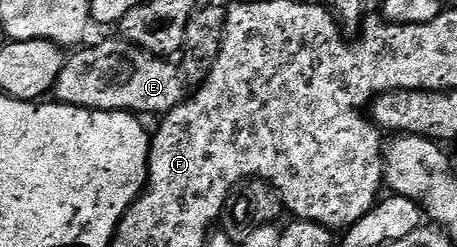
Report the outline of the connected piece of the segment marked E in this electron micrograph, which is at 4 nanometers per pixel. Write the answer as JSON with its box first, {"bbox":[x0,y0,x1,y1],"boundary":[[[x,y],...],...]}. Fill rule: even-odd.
{"bbox":[53,36,189,116],"boundary":[[[118,36],[96,46],[84,45],[64,61],[53,91],[54,101],[86,110],[126,110],[136,116],[168,114],[185,101],[189,86],[182,69],[166,57],[151,54]],[[84,49],[84,50],[83,50]],[[188,89],[188,90],[187,90]]]}

